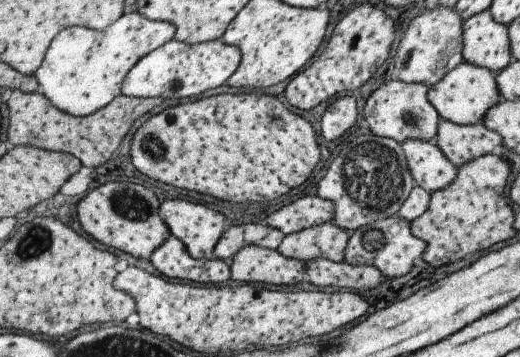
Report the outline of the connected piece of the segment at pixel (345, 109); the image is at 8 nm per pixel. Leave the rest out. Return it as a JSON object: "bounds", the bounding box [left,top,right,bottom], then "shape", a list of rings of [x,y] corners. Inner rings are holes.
{"bounds":[321,97,359,141],"shape":[[[339,97],[337,101],[331,103],[321,117],[321,135],[327,141],[335,141],[343,137],[345,131],[353,127],[357,121],[359,109],[355,105],[353,97]]]}

